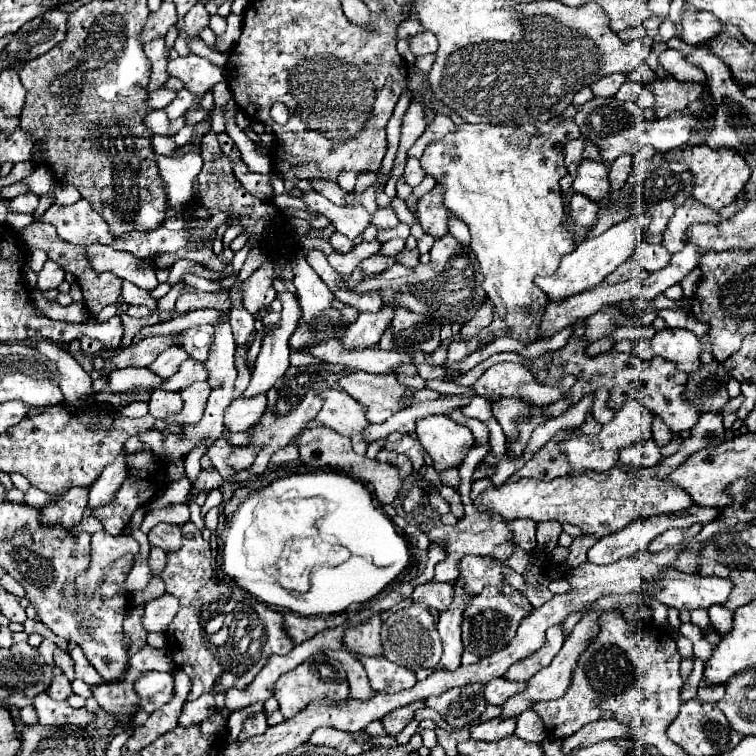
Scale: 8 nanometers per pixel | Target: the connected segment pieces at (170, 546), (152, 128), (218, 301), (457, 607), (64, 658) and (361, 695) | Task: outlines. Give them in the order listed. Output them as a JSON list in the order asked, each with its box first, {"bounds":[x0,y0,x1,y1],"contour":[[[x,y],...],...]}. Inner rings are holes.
[{"bounds":[149,524,181,552],"contour":[[[157,524],[149,532],[149,542],[151,542],[151,546],[163,548],[165,552],[179,550],[179,546],[181,546],[181,526],[163,526],[163,524]]]},{"bounds":[143,110,169,134],"contour":[[[151,110],[145,118],[143,118],[143,124],[147,126],[149,132],[153,134],[167,134],[167,126],[169,126],[169,118],[165,114],[165,110]]]},{"bounds":[161,292,231,320],"contour":[[[183,292],[177,298],[175,308],[171,312],[161,312],[161,318],[163,320],[169,320],[175,312],[191,312],[191,310],[199,310],[199,308],[225,308],[225,310],[231,310],[229,292],[225,292],[225,296],[221,296],[219,292],[215,292],[215,294]]]},{"bounds":[437,580,471,670],"contour":[[[459,580],[453,586],[455,586],[453,604],[445,612],[441,612],[439,624],[437,624],[437,630],[443,640],[443,658],[439,662],[439,668],[445,668],[445,670],[455,670],[461,664],[461,652],[463,652],[461,620],[463,620],[465,608],[471,602],[469,592],[465,592],[465,588],[461,588]]]},{"bounds":[55,650,75,682],"contour":[[[55,650],[55,664],[61,668],[61,672],[73,682],[75,680],[75,672],[73,672],[73,660],[69,656],[67,650]]]},{"bounds":[327,648,375,700],"contour":[[[345,648],[337,650],[337,652],[327,652],[331,658],[339,660],[347,672],[347,680],[349,680],[349,686],[351,686],[351,698],[357,698],[357,700],[369,700],[375,692],[373,688],[369,686],[369,680],[367,680],[367,674],[365,674],[365,668],[363,664],[351,656]]]}]

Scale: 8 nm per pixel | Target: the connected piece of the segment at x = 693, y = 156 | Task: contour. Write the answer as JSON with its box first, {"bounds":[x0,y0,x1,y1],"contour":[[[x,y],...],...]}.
{"bounds":[665,144,751,210],"contour":[[[695,144],[695,146],[685,146],[685,148],[677,148],[665,154],[665,158],[669,162],[685,162],[691,166],[691,172],[695,176],[695,188],[693,188],[693,198],[703,202],[705,206],[719,210],[727,204],[731,204],[737,194],[743,190],[743,186],[747,184],[749,176],[751,176],[751,166],[747,164],[745,158],[741,158],[739,152],[733,152],[733,148],[709,148],[707,144]]]}

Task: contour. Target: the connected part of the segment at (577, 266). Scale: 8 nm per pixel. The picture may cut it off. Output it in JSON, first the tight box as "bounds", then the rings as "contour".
{"bounds":[535,212,651,302],"contour":[[[641,212],[641,216],[631,216],[629,220],[623,220],[619,224],[615,224],[613,228],[609,228],[607,232],[603,232],[601,236],[595,238],[587,238],[581,244],[577,244],[577,248],[569,254],[563,256],[559,270],[553,276],[547,278],[535,278],[535,284],[549,296],[549,300],[553,302],[561,302],[567,300],[575,294],[581,294],[589,288],[595,288],[603,282],[603,278],[607,274],[611,274],[617,266],[621,266],[637,248],[639,238],[641,238],[641,230],[645,230],[651,222],[649,212]]]}

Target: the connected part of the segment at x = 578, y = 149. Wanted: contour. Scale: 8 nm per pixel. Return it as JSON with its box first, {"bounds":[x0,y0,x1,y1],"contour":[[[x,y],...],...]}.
{"bounds":[563,138,585,176],"contour":[[[577,138],[577,140],[569,142],[569,144],[563,148],[565,166],[567,166],[567,172],[569,172],[571,176],[575,176],[575,172],[577,172],[577,166],[579,166],[579,162],[583,160],[583,158],[581,158],[581,152],[583,152],[583,148],[585,148],[585,140],[583,140],[583,138]]]}

